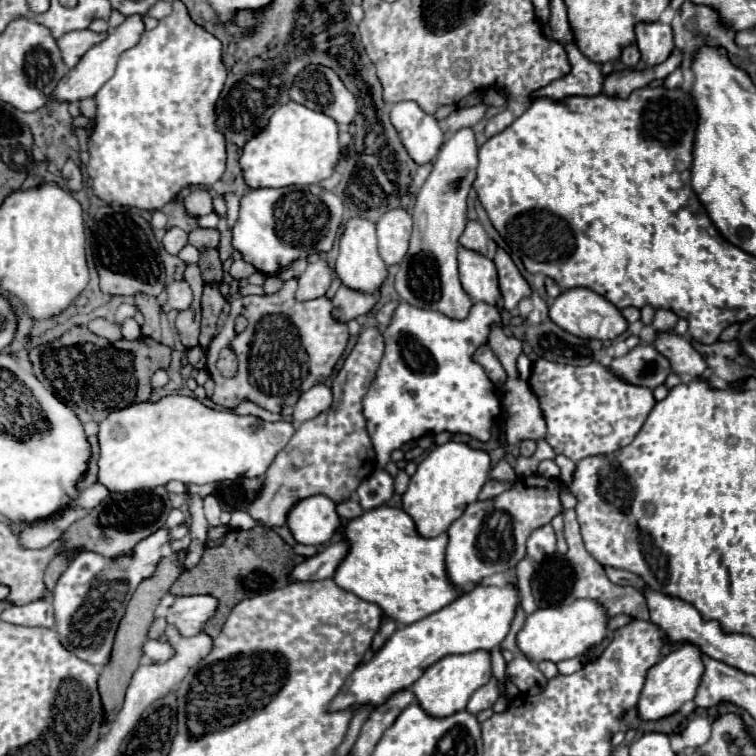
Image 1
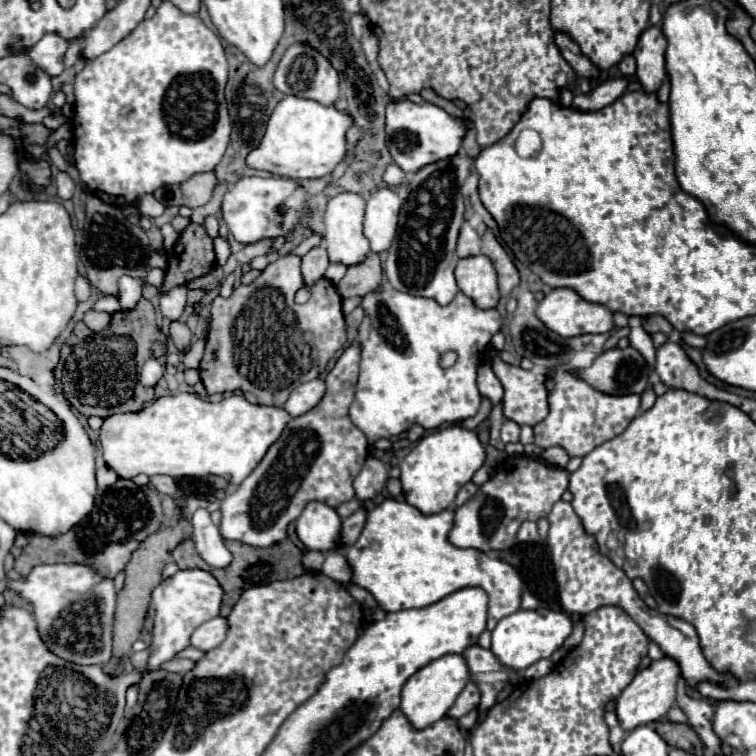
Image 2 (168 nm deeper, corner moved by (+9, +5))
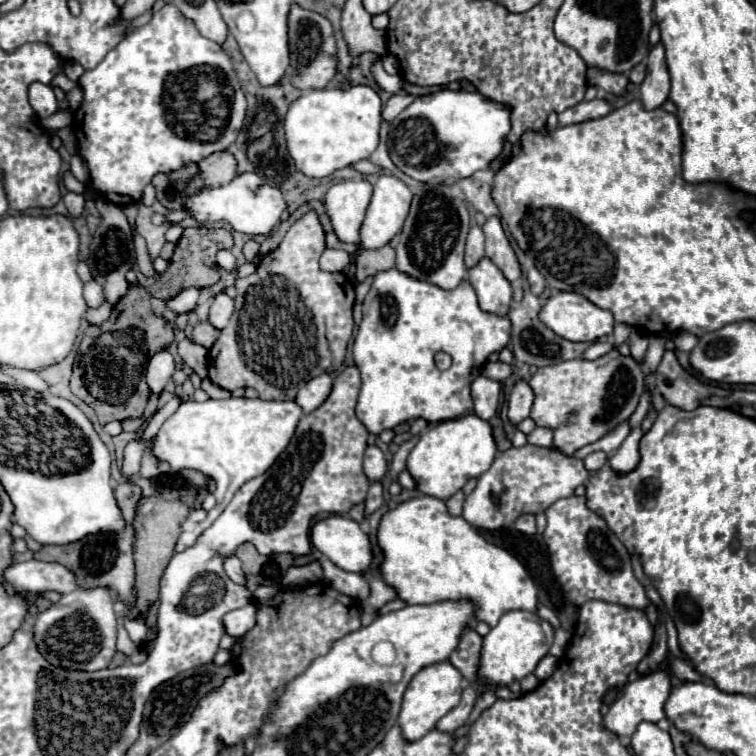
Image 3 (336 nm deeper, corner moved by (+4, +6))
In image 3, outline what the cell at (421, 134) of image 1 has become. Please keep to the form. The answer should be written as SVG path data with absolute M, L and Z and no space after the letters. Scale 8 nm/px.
M441 89L431 95L415 97L413 103L403 109L393 121L389 129L389 155L393 163L407 173L409 177L429 183L429 181L459 181L471 177L475 171L489 169L491 161L497 159L503 151L503 145L509 135L509 117L511 109L509 105L501 105L497 101L489 101L479 91L451 91Z

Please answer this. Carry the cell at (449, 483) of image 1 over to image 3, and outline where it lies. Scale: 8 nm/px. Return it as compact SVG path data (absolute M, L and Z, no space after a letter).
M467 413L463 417L431 425L409 453L407 471L417 481L417 491L437 499L449 499L469 479L481 477L481 473L485 473L485 469L489 469L489 465L493 463L495 453L497 445L491 425L475 413Z

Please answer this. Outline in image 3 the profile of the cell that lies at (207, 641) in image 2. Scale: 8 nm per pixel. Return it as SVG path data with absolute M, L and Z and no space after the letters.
M249 603L241 609L235 609L235 611L227 613L223 619L227 633L235 635L235 637L245 635L249 629L253 629L255 623L257 623L257 605L255 603Z

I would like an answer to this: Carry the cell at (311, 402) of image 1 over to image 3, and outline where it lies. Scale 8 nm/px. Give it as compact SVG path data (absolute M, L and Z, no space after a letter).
M323 373L299 389L295 403L303 409L303 413L311 413L327 399L327 395L331 393L331 385L333 379L327 373Z

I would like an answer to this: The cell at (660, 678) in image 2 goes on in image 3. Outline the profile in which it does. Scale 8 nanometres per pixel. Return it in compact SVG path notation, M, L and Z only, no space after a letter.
M655 671L655 673L643 675L631 683L627 683L625 687L621 687L617 699L609 707L609 713L603 717L603 727L609 729L611 733L615 733L617 737L631 737L639 723L643 723L643 721L657 723L665 717L663 705L665 705L669 693L671 693L671 683L669 683L669 675L665 671Z

